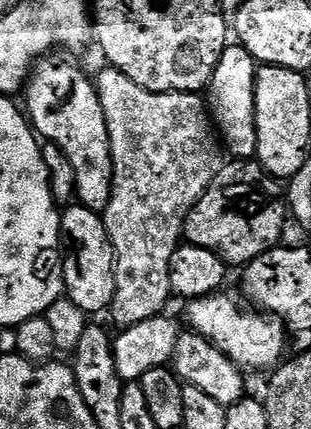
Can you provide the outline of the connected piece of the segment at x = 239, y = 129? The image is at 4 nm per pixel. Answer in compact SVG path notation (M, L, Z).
M227 46L216 74L212 74L208 89L208 111L213 127L221 143L231 152L238 162L250 162L258 155L258 135L256 134L256 102L254 101L254 83L258 77L256 62L240 46Z

